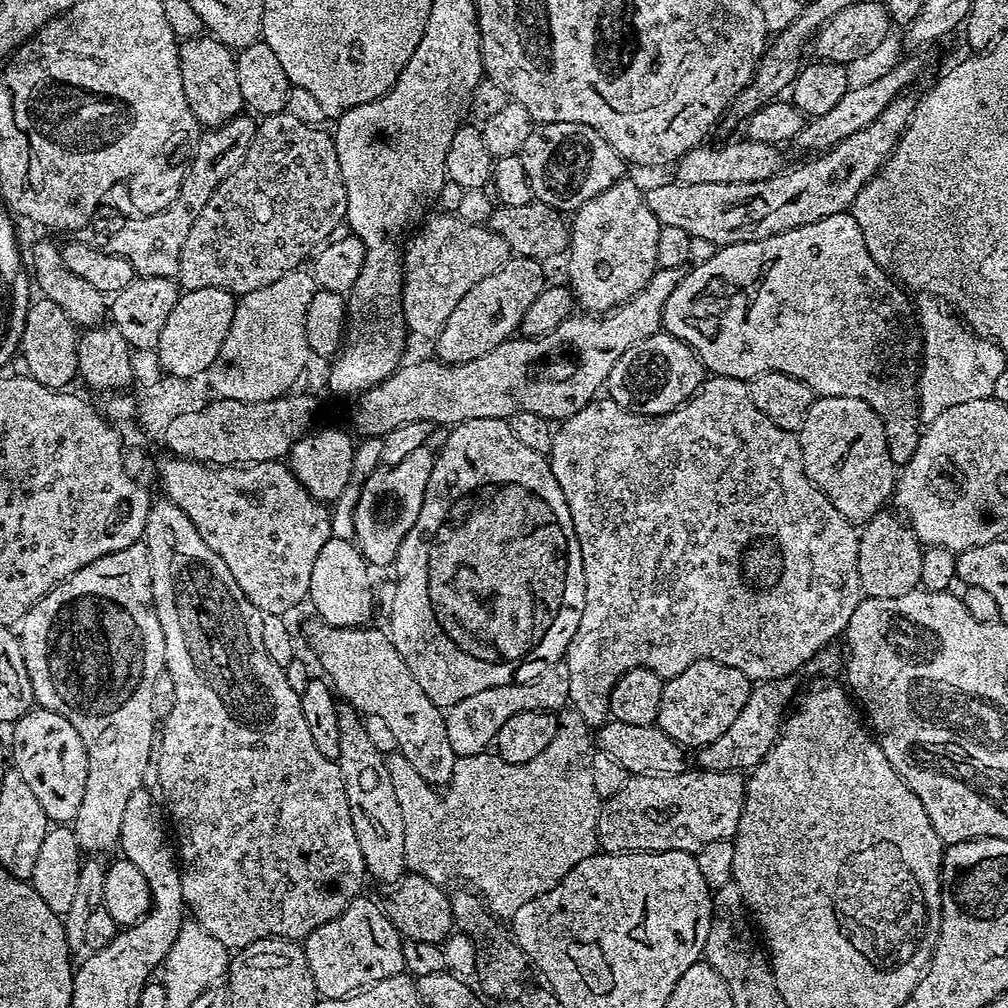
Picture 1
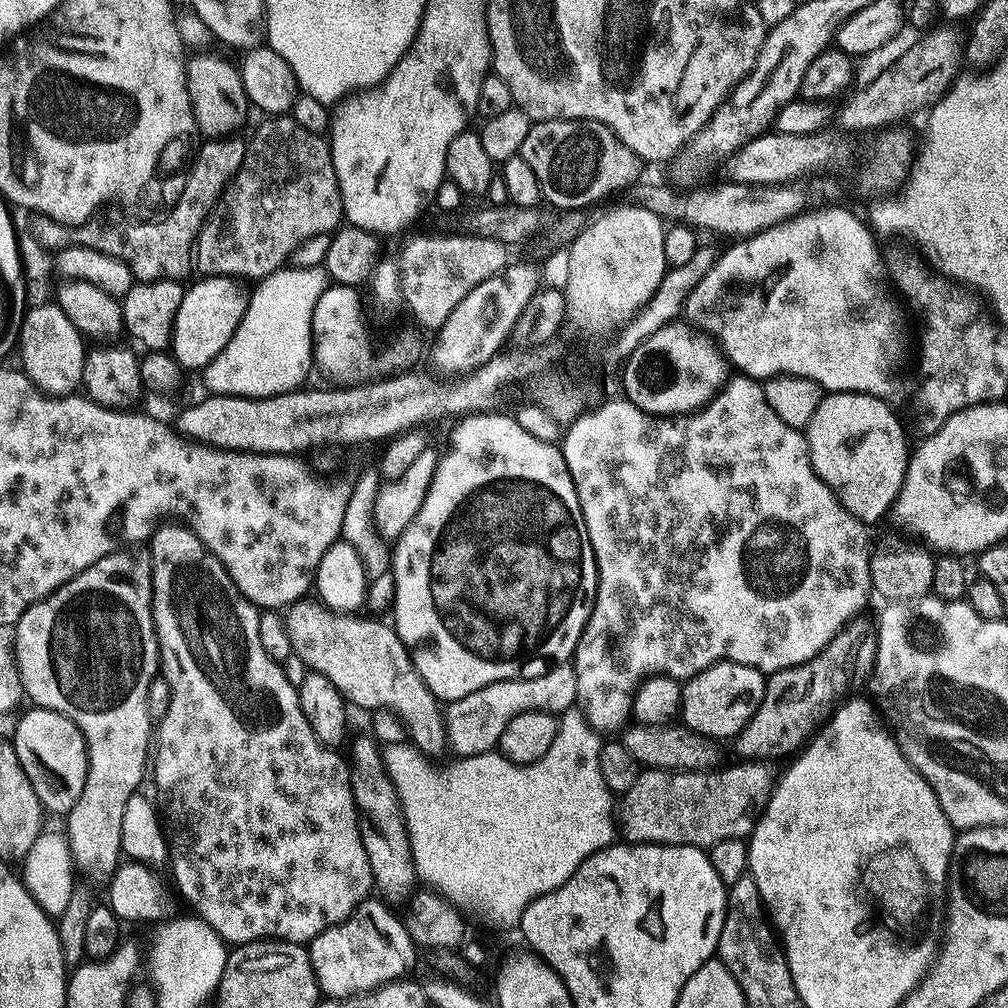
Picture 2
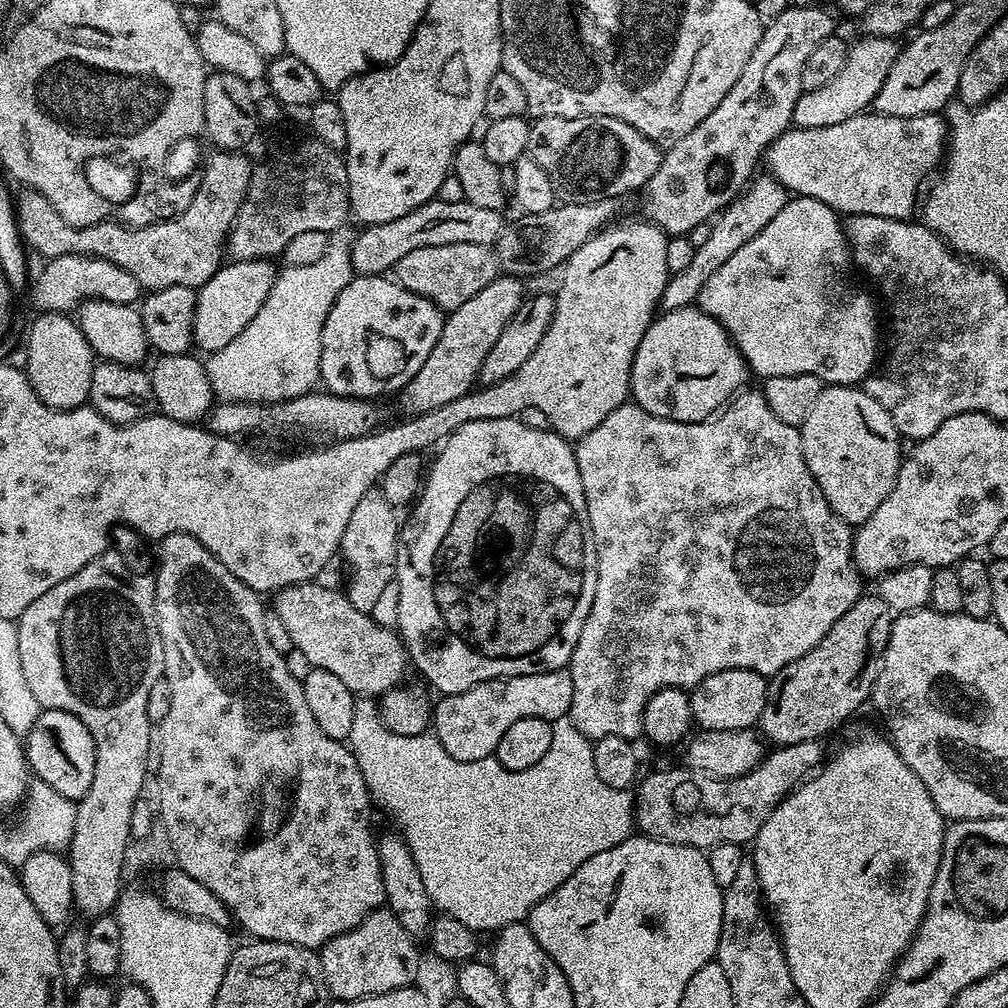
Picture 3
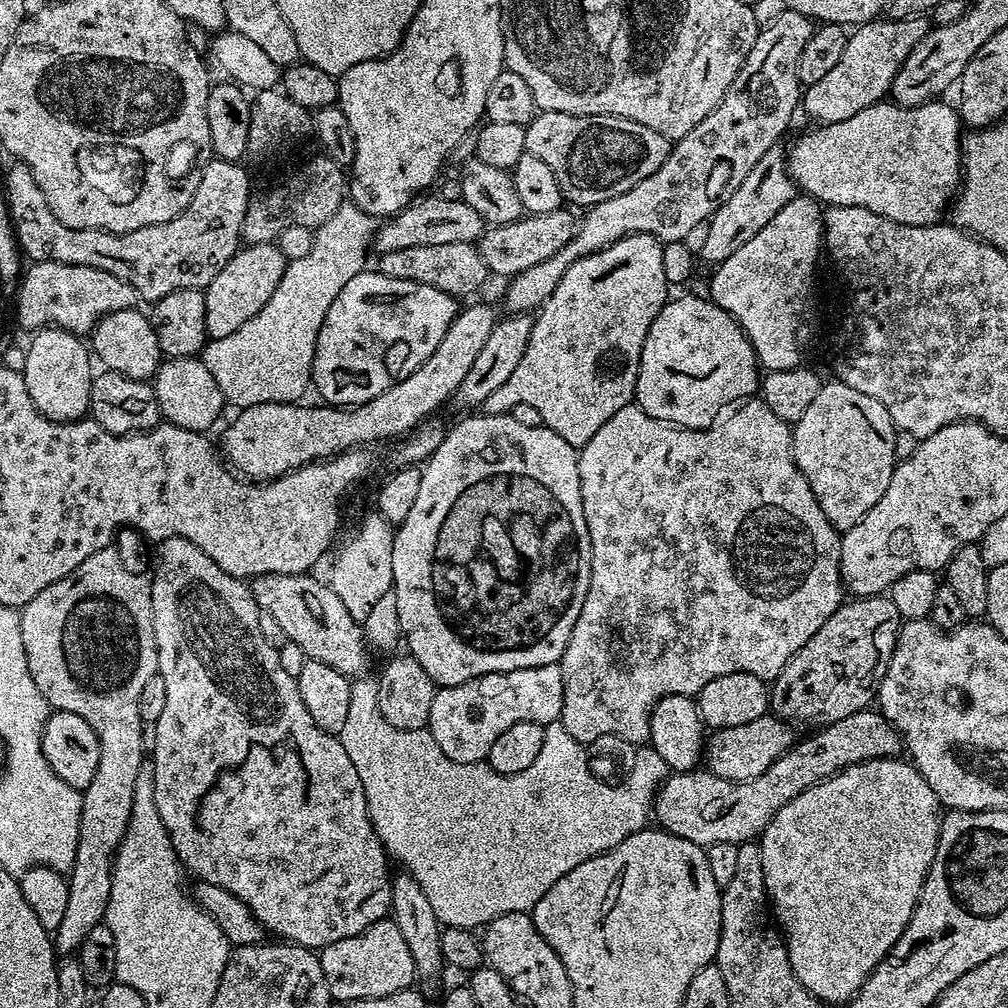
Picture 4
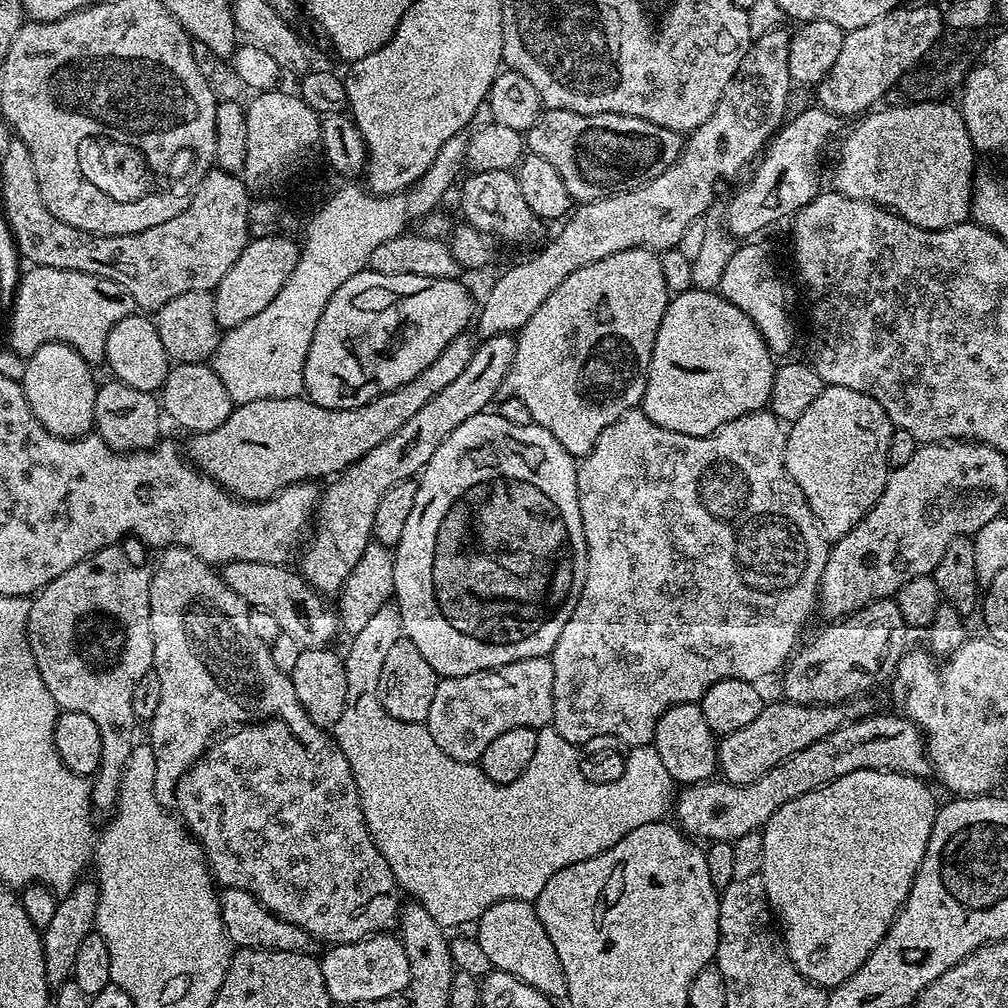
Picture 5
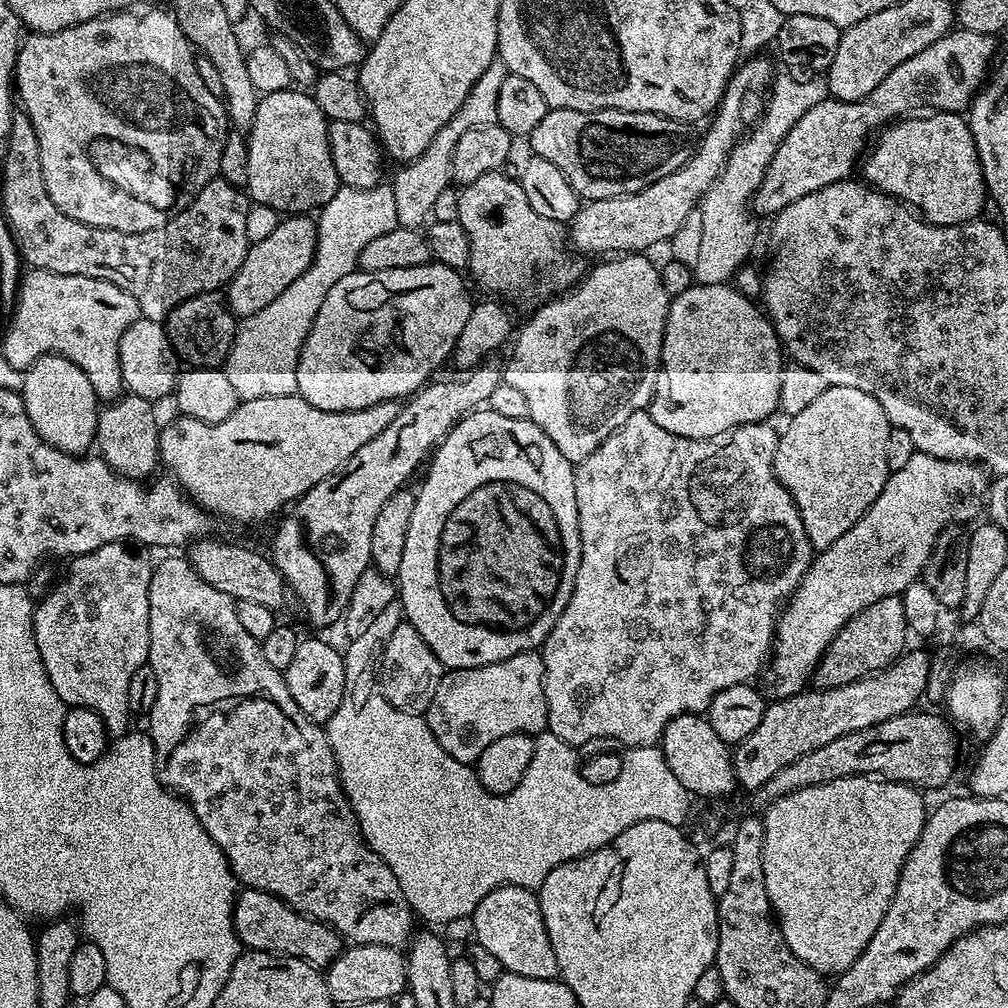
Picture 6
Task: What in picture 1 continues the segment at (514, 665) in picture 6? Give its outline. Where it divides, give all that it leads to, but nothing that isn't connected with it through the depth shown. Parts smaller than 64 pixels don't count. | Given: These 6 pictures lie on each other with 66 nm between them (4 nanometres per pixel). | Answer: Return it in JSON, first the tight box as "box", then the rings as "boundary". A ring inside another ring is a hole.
{"box":[444,663,572,756],"boundary":[[[567,663],[553,664],[552,667],[543,669],[533,680],[478,690],[478,694],[462,698],[462,702],[447,709],[444,718],[446,736],[450,738],[450,746],[457,756],[473,756],[485,751],[495,741],[498,730],[502,730],[502,725],[514,718],[514,714],[560,710],[569,703],[571,696],[572,675],[568,672]]]}

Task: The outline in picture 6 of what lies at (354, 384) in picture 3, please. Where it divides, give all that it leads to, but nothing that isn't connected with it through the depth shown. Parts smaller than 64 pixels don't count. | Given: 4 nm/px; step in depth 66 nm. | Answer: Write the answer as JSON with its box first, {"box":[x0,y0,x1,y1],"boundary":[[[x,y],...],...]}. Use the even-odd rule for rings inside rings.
{"box":[296,262,474,412],"boundary":[[[429,262],[389,272],[357,270],[342,282],[334,282],[300,351],[296,387],[299,396],[310,406],[318,406],[318,410],[349,412],[387,400],[400,402],[419,392],[437,375],[440,363],[455,353],[458,334],[462,334],[466,318],[470,318],[474,300],[468,297],[468,288],[460,276],[457,269]]]}

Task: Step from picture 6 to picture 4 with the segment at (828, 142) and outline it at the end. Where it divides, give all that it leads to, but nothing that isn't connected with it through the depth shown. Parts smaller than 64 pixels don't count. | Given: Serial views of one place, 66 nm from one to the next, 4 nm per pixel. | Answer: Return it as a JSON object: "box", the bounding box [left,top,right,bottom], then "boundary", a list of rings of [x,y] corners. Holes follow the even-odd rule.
{"box":[698,146,797,266],"boundary":[[[777,146],[766,150],[766,154],[758,158],[754,170],[746,174],[742,186],[738,186],[734,194],[720,203],[720,207],[708,221],[709,234],[698,253],[699,259],[704,259],[709,266],[721,264],[726,258],[730,258],[730,254],[734,254],[734,250],[738,250],[738,246],[746,246],[746,242],[750,242],[750,238],[754,238],[754,234],[758,234],[758,230],[762,230],[762,226],[766,226],[766,222],[770,222],[774,214],[778,214],[778,210],[782,210],[782,206],[790,203],[797,194],[796,183],[788,172],[785,149]]]}

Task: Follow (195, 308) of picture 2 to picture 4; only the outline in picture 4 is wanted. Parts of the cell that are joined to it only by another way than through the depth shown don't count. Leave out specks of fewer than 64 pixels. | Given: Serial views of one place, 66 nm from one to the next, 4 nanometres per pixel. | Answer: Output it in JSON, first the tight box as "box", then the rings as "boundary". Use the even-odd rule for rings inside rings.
{"box":[203,243,290,340],"boundary":[[[279,243],[271,244],[248,244],[241,247],[214,274],[214,282],[210,282],[203,289],[204,301],[206,302],[206,330],[209,337],[214,340],[226,338],[226,334],[234,334],[242,322],[250,322],[266,302],[270,302],[270,294],[278,290],[278,282],[282,282],[282,274],[286,270],[290,256],[280,249]]]}

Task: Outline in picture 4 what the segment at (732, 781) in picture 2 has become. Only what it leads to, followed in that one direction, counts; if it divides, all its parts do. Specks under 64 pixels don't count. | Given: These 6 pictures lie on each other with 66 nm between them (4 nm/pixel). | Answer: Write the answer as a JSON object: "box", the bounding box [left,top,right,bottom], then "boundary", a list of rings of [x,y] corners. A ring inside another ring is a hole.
{"box":[655,710,902,846],"boundary":[[[876,710],[855,712],[850,714],[850,718],[842,718],[833,724],[825,724],[813,732],[816,733],[806,737],[805,740],[797,739],[792,747],[786,750],[786,754],[782,754],[782,758],[778,758],[774,766],[766,770],[766,774],[758,774],[758,778],[753,780],[730,782],[726,778],[718,778],[707,770],[693,770],[669,775],[656,791],[655,823],[665,832],[674,834],[678,838],[686,838],[686,842],[694,842],[701,846],[714,842],[734,842],[738,845],[752,842],[763,833],[764,827],[774,818],[774,814],[778,814],[778,810],[786,806],[786,802],[798,798],[798,794],[806,791],[811,784],[828,780],[843,768],[849,768],[867,760],[896,758],[902,752],[900,733],[885,716],[881,716]]]}

